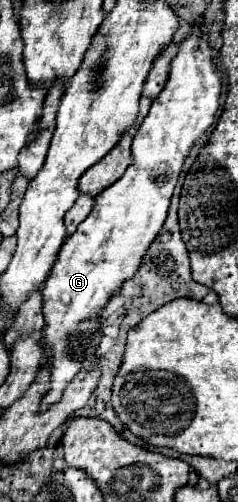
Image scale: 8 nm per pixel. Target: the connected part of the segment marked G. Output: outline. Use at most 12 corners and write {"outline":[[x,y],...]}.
{"outline":[[203,17],[43,287],[51,391],[69,333],[129,279],[221,95]]}

